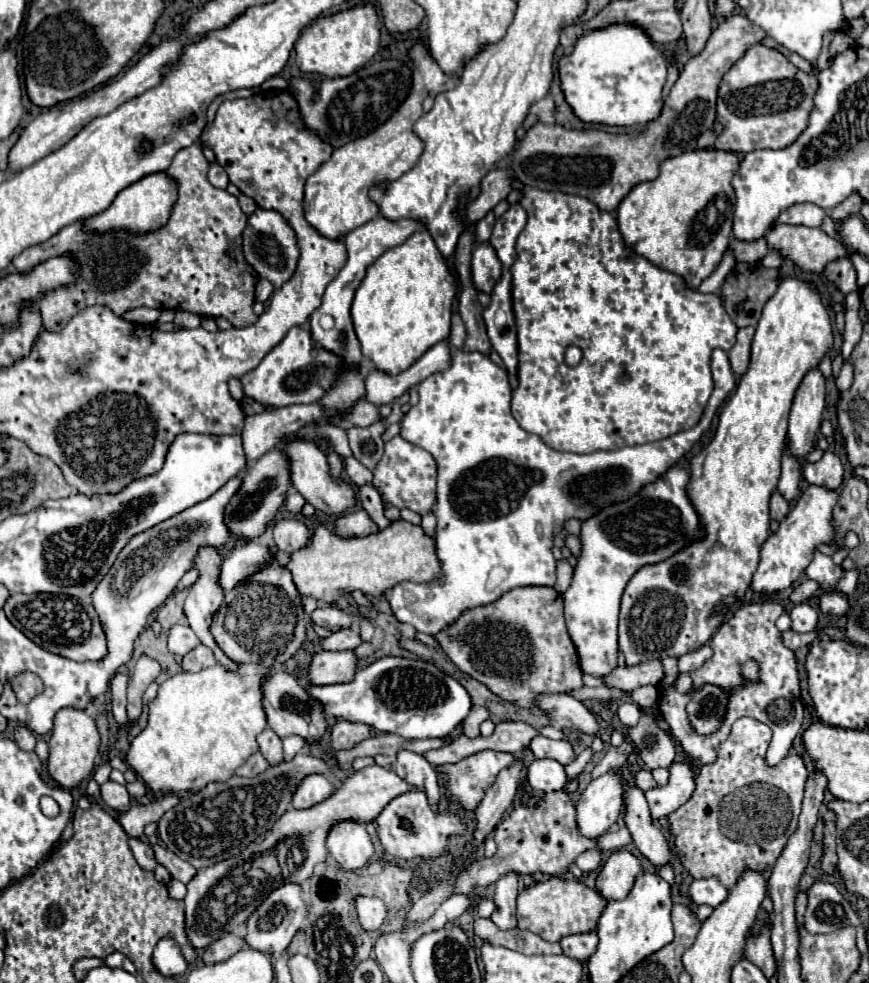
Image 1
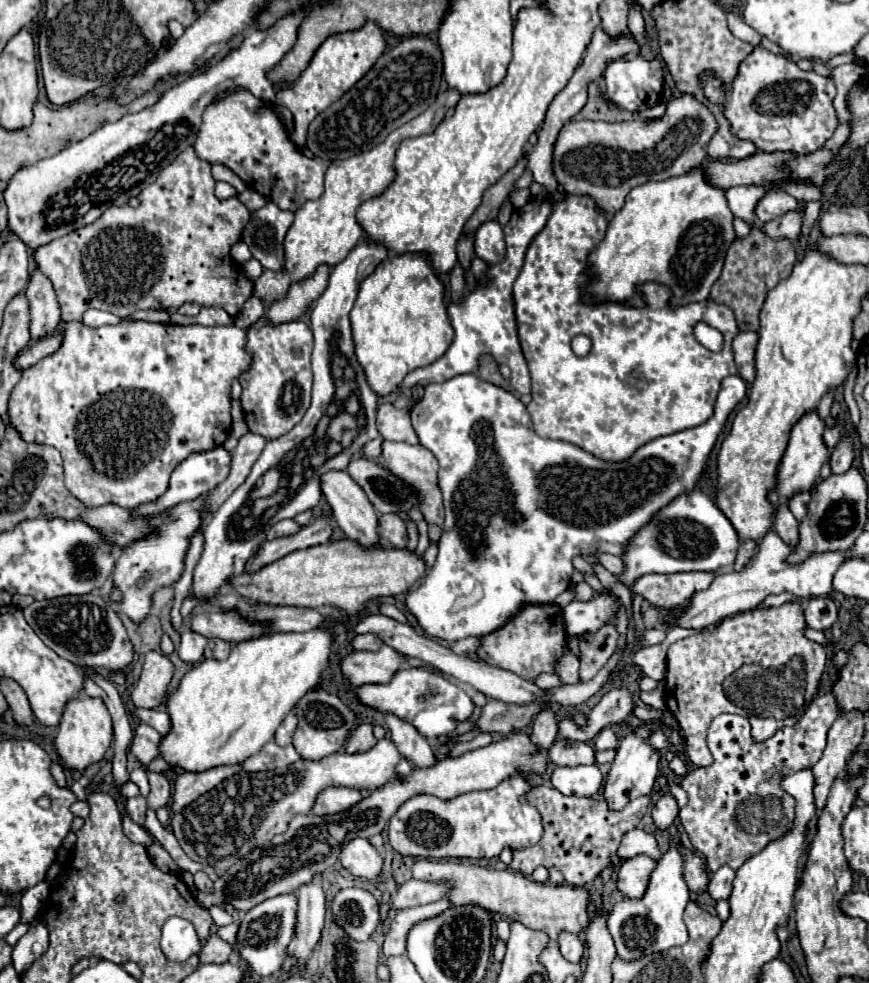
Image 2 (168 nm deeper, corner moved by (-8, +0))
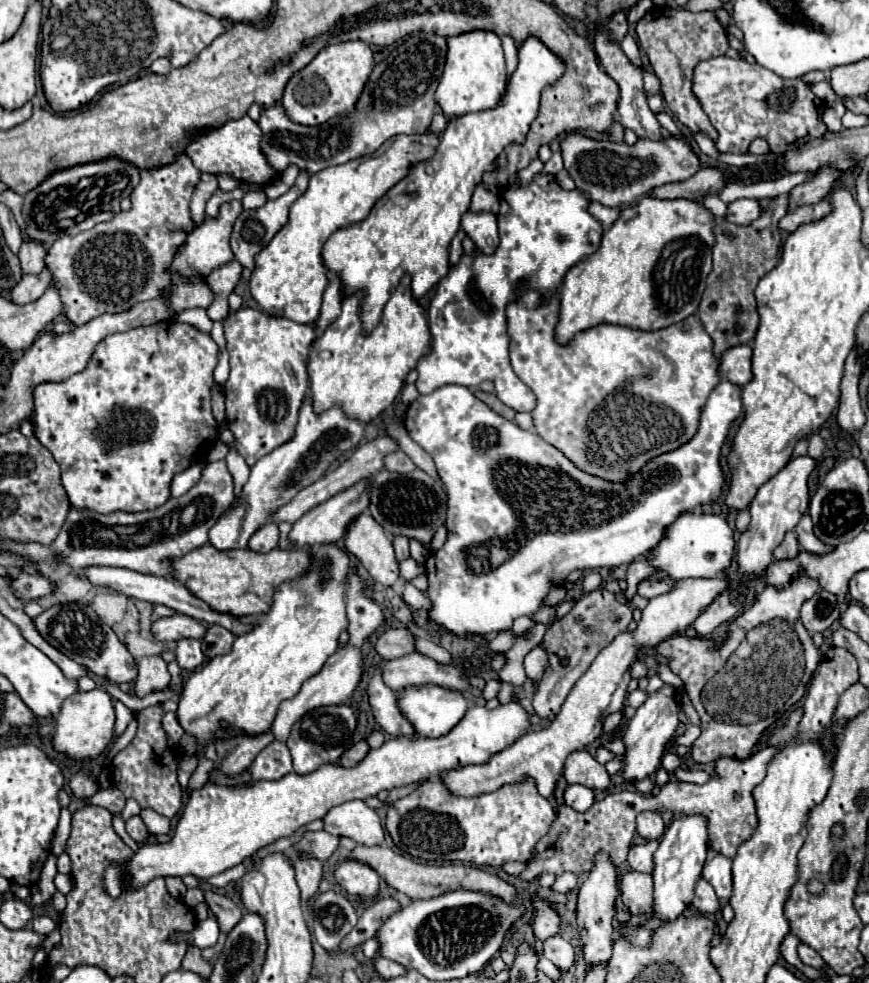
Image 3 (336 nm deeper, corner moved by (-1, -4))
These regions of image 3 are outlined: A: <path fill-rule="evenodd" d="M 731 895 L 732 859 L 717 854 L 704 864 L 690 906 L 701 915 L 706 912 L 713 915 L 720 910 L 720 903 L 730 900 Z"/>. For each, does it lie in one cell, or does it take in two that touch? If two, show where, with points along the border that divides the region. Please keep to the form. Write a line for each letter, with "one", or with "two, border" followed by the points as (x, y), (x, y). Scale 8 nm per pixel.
A: two, border (701, 877), (712, 887), (714, 894), (720, 902)

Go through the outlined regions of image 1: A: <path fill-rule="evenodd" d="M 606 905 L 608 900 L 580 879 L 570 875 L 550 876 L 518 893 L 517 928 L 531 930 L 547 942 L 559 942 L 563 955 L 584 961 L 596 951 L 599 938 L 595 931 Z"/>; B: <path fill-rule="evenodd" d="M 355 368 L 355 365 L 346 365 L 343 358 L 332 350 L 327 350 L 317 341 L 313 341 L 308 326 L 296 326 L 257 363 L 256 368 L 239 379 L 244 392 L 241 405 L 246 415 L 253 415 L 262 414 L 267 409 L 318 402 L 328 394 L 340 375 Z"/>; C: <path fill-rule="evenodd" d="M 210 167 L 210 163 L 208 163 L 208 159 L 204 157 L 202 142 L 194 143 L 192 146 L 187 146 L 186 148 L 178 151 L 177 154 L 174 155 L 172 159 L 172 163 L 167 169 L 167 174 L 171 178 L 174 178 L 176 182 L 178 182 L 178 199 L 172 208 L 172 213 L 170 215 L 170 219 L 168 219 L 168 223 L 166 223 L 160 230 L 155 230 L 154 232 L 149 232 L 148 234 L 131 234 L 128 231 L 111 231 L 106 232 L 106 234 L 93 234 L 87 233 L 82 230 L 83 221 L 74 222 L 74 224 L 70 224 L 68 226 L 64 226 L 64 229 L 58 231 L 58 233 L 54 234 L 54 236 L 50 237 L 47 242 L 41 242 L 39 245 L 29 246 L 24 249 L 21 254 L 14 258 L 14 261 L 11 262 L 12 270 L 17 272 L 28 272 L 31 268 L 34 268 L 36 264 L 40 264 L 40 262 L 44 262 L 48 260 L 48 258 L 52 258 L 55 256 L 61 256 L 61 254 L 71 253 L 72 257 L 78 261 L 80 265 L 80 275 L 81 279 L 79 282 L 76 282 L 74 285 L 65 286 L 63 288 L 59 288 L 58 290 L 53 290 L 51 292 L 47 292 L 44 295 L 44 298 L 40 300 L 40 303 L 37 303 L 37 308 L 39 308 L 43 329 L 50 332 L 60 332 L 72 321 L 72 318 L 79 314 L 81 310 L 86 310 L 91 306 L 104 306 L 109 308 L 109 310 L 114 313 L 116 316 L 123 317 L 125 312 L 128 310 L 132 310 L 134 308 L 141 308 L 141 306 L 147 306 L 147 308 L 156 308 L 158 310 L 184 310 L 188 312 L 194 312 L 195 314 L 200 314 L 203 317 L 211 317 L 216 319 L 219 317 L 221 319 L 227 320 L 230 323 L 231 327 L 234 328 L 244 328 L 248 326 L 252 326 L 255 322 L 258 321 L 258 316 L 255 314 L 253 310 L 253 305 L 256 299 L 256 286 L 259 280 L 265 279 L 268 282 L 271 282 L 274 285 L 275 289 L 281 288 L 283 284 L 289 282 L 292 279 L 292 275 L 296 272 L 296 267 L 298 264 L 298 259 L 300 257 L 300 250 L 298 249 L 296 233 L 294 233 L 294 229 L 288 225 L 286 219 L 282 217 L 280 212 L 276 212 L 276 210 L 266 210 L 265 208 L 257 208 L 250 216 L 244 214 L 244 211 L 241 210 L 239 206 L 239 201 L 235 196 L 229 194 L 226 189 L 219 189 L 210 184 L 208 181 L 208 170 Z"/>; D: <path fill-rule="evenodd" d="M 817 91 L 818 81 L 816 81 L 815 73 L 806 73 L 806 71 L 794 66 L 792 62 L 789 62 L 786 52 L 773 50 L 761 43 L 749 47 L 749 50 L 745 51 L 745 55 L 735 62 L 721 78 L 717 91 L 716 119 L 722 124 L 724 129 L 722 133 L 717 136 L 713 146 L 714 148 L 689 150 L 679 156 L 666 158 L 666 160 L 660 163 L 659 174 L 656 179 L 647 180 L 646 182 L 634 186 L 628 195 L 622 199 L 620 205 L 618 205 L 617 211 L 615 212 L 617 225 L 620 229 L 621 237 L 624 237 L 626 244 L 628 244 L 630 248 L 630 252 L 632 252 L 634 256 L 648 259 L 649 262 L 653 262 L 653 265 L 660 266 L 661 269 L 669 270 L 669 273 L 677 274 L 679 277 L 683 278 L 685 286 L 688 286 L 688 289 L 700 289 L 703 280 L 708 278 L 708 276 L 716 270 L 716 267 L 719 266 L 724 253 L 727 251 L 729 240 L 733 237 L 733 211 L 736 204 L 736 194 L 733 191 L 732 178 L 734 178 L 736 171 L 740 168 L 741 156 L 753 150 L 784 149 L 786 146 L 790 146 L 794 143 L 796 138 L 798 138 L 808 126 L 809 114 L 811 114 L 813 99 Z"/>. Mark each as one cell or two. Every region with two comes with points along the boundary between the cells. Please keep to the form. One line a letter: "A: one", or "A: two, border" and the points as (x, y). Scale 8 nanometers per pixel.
A: two, border (594, 931), (569, 933), (564, 935), (559, 941)
B: two, border (244, 395), (247, 394), (257, 399), (267, 408)
C: two, border (248, 216), (242, 233), (242, 251), (245, 259), (260, 279)
D: two, border (714, 149), (724, 149), (740, 156)

